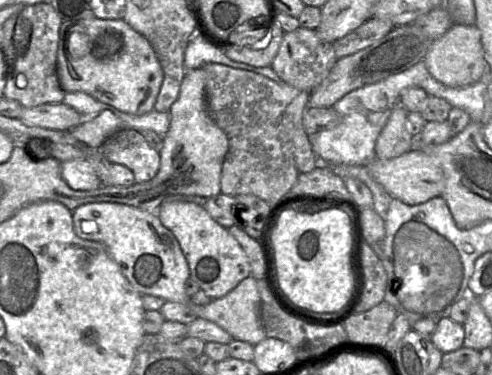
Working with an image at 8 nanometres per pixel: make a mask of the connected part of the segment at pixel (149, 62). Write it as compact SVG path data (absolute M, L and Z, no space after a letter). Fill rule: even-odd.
M80 17L62 21L57 49L57 75L65 92L84 92L105 104L132 115L143 115L154 110L163 70L149 41L132 29L124 19Z

